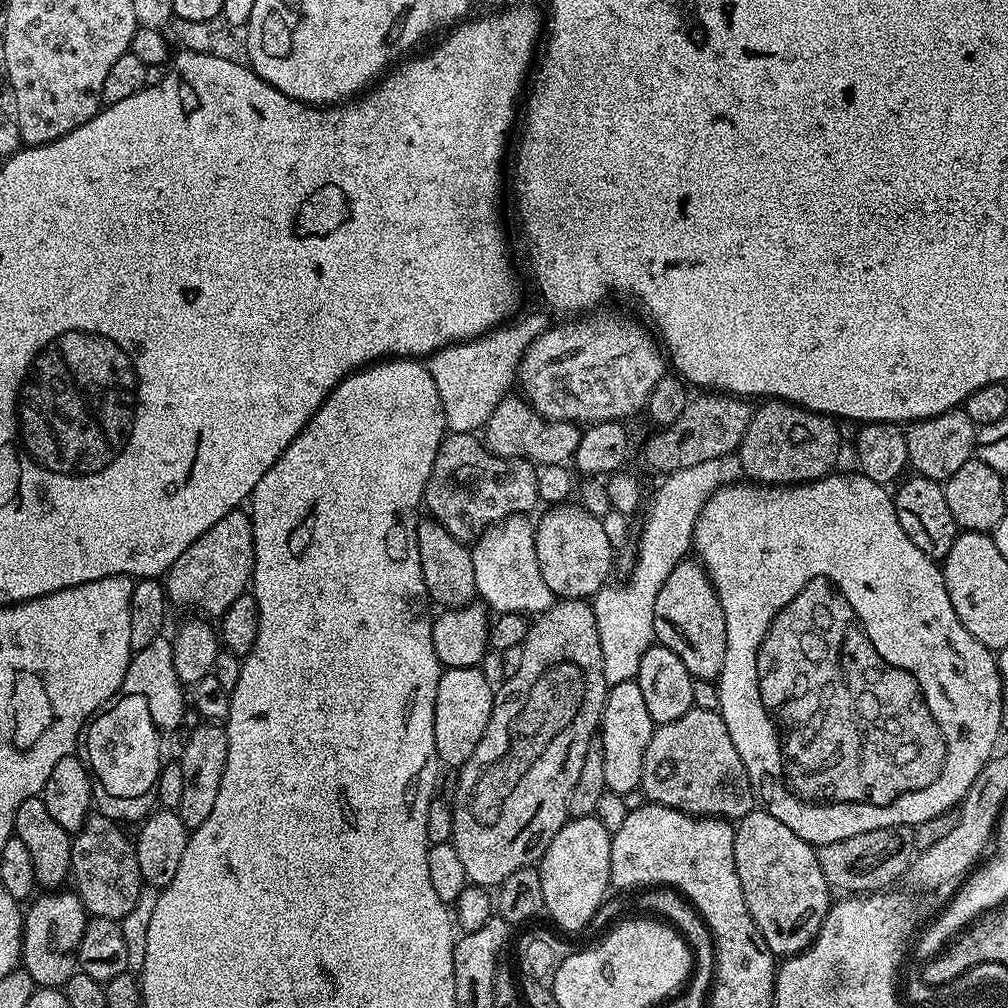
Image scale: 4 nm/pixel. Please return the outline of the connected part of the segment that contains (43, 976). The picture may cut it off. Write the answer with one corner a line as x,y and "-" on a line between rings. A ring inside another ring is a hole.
52,890
40,894
44,896
37,895
24,912
24,941
20,947
22,967
30,974
30,978
34,978
37,986
42,988
63,989
65,982
77,971
78,946
90,919
78,892
64,891

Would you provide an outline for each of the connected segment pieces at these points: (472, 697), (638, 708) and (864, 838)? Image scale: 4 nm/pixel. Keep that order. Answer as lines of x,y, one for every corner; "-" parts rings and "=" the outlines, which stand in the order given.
444,668
440,673
438,694
434,706
434,742
440,755
441,765
465,764
474,754
474,746
486,734
486,722
490,722
494,685
475,668
=
635,679
609,687
598,729
598,739
602,746
602,766
606,773
608,791
624,796
639,788
642,778
642,758
646,758
646,746
650,746
653,731
650,710
646,710
642,690
=
895,824
866,834
854,834
854,838
819,845
816,857
829,889
836,891
837,888
840,894
883,892
893,887
892,880
907,873
914,859
914,832
911,827

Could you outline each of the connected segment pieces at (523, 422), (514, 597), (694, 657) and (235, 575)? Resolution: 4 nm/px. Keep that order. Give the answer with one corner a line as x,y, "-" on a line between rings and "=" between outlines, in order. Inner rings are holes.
508,394
494,407
488,423
482,429
482,439
485,448
495,456
505,456
508,460
528,460
534,465
562,464
567,465
575,457
580,441
581,429
570,422
561,420
546,420
529,406
528,401
516,394
=
527,515
507,516
499,524
487,528
471,545
474,564
476,596
496,614
539,614
552,607
554,597
550,586
542,582
542,570
538,570
536,553
536,530
=
685,558
674,566
668,579
655,599
654,605
655,643
666,646
682,658
682,666
692,675
693,680
719,681
722,674
722,662
726,662
726,618
718,602
718,594
712,589
712,583
705,572
703,564
692,558
=
237,510
226,514
226,518
214,522
198,542
194,542
167,570
163,588
167,592
167,603
180,608
197,608
197,613
208,618
219,618
224,611
238,597
245,595
252,578
252,567
254,566
254,534
252,533
252,517
247,511

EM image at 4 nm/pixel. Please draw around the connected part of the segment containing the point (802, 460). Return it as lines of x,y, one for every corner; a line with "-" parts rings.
769,399
761,408
757,407
750,418
750,426
746,426
746,434
738,449
740,468
749,481
761,486
787,486
790,484
806,484
809,480
821,480
829,475
840,456
842,443
841,429
836,428
837,421
821,412
811,412
796,404
787,404
785,400

